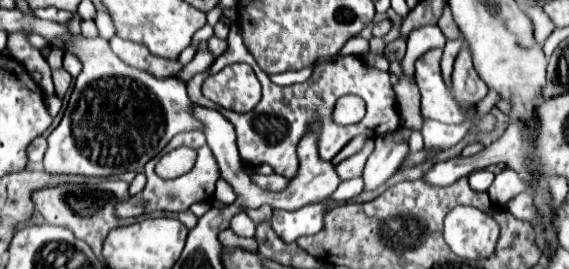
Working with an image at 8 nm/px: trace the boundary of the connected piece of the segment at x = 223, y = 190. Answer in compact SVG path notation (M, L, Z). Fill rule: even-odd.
M220 178L220 180L216 182L216 192L214 192L214 198L216 198L218 202L222 202L222 204L232 204L232 202L236 200L236 194L234 194L232 186L230 186L224 178Z

